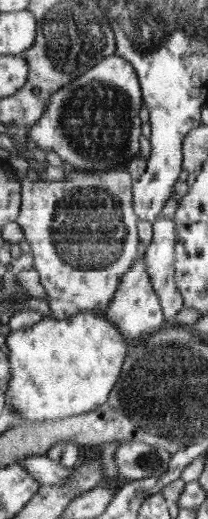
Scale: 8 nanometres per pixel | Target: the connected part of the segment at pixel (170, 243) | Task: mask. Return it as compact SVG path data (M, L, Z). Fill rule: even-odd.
M159 217L154 223L153 245L146 250L147 271L151 273L153 287L161 297L167 319L177 316L185 307L185 299L175 279L176 247L179 240L177 221Z

